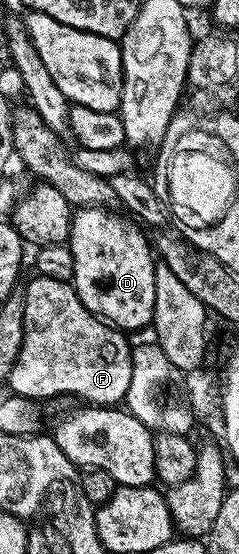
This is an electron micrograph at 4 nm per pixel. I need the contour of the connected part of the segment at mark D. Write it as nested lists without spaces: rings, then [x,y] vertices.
[[[85,206],[72,213],[69,245],[73,252],[73,285],[81,304],[85,304],[89,312],[124,332],[132,332],[142,326],[147,328],[152,325],[157,258],[152,243],[149,240],[147,242],[138,230],[140,227],[130,217],[122,218],[119,214],[111,213],[115,212],[102,206]]]

